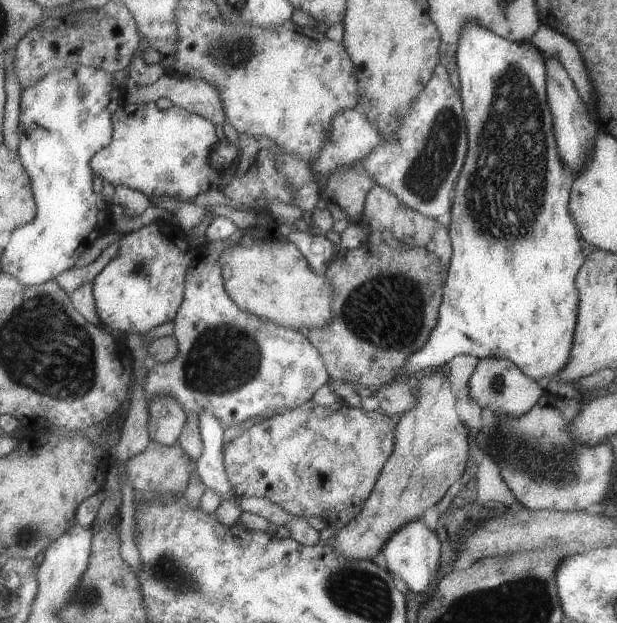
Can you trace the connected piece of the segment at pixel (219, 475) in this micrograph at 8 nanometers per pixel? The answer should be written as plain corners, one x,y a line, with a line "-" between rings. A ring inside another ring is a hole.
213,410
198,413
198,417
204,445
203,455
197,463
199,478
207,488
217,490
223,499
231,499
233,496
237,498
224,464
226,428

